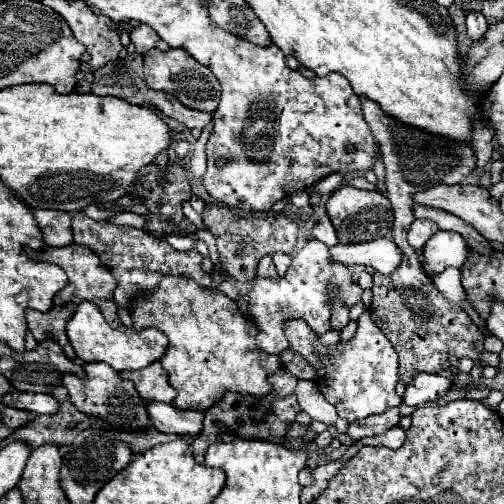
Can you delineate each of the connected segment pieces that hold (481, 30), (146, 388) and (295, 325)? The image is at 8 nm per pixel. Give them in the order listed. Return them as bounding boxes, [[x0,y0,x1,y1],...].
[[466,12,488,42],[120,362,176,404],[286,313,402,422]]

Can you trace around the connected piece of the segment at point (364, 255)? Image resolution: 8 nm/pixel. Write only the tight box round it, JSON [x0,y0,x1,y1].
[330,238,402,274]

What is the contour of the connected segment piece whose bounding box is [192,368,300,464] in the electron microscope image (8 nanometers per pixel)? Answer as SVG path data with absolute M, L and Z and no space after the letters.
M280 368L276 374L270 376L270 384L274 386L274 392L264 398L254 396L242 396L236 392L226 392L224 398L204 412L204 430L200 436L194 438L192 450L194 460L198 464L204 462L204 454L210 444L214 442L232 442L236 438L256 438L256 440L272 440L280 444L284 440L286 428L294 422L296 414L300 412L300 406L296 402L294 388L298 384L298 378L290 374L286 368Z

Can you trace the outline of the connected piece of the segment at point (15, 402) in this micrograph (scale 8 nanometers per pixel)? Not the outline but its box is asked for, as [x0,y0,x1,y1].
[2,392,58,414]

